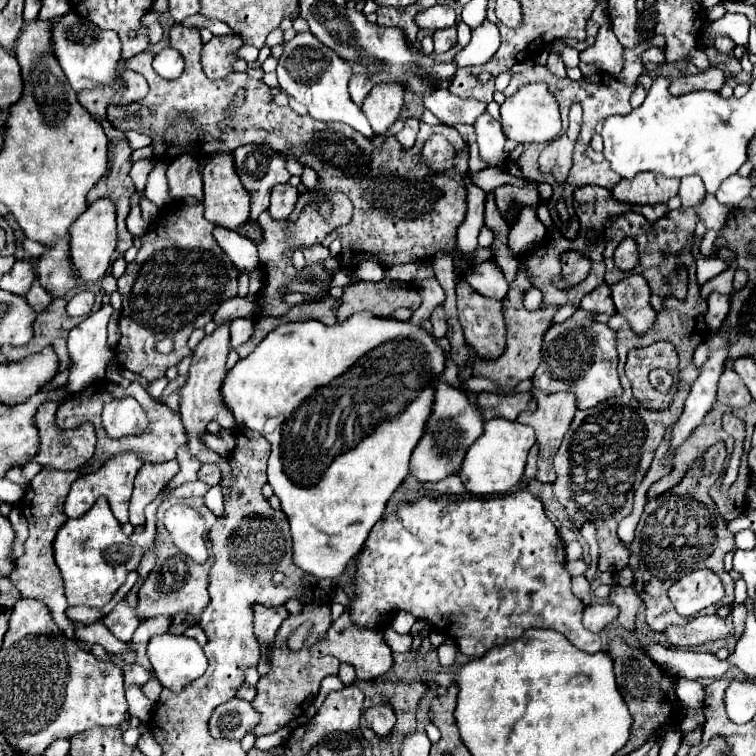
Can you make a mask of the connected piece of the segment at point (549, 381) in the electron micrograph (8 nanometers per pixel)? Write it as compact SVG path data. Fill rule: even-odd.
M578 308L572 318L562 324L554 324L546 330L542 344L542 362L534 374L536 390L544 394L570 390L576 396L576 406L580 410L592 408L608 398L622 394L622 386L616 372L618 356L614 330L610 330L606 324L592 322L590 316L594 314Z

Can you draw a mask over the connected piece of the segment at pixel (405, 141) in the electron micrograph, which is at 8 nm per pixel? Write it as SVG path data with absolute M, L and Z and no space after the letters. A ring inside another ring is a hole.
M406 118L404 128L400 132L396 132L394 138L400 142L402 148L412 148L414 140L416 140L416 134L418 134L418 120L416 118Z

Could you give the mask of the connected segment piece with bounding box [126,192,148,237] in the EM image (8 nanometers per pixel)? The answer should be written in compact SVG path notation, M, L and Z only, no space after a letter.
M135 192L130 199L131 211L126 218L126 225L129 232L135 237L142 237L148 230L148 226L142 219L140 200L144 194Z

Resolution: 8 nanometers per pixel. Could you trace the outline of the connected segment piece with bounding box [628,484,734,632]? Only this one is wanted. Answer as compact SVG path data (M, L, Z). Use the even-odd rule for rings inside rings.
M678 484L670 492L648 500L644 506L644 512L640 516L640 524L636 528L634 542L628 544L628 550L638 556L638 570L634 588L644 600L646 608L646 624L662 632L662 622L676 622L674 608L670 606L670 600L666 598L666 590L670 584L674 584L680 576L686 576L688 572L708 568L714 574L720 576L724 584L724 598L714 608L732 604L734 600L734 580L724 570L724 556L734 548L734 534L726 530L726 520L716 512L704 506L696 500L698 486L682 486ZM692 488L692 490L686 490Z

